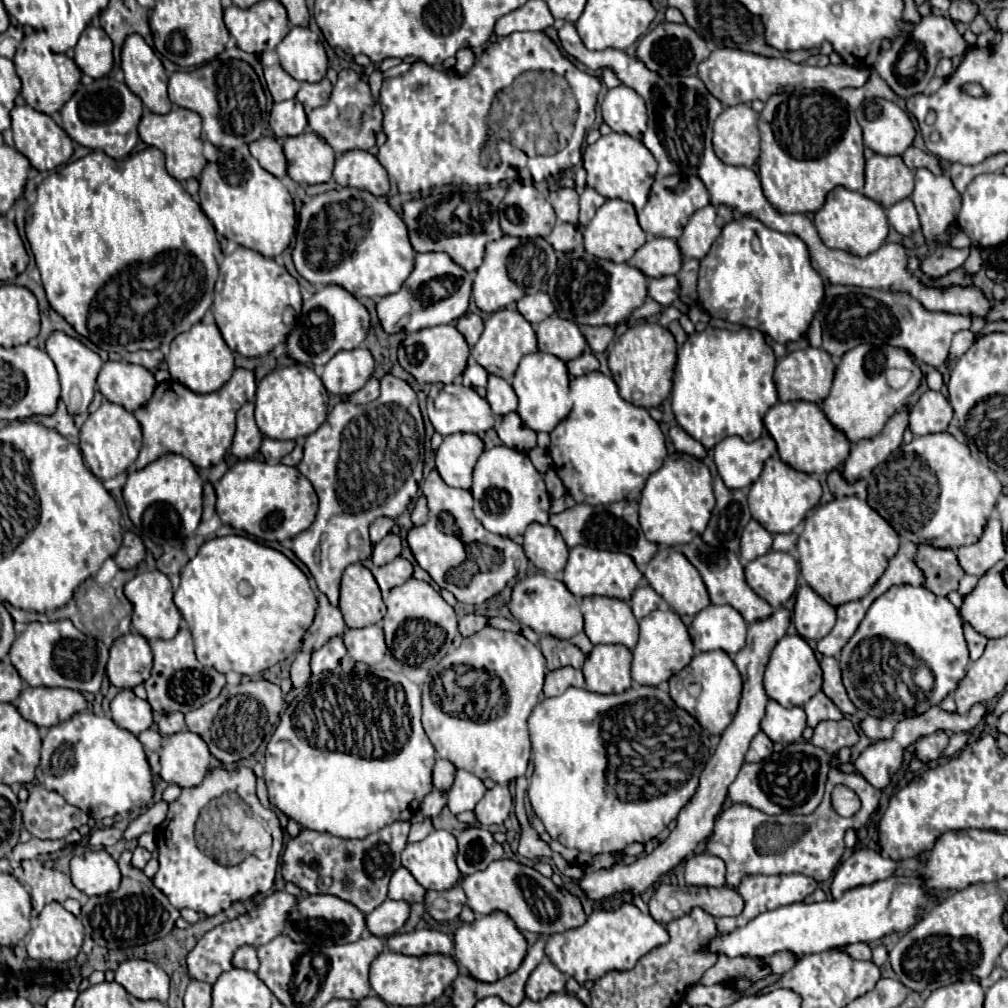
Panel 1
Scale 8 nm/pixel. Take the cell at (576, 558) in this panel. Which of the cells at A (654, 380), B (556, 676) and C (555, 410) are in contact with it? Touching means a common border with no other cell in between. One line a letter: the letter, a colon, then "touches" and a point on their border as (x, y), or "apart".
A: apart
B: apart
C: apart

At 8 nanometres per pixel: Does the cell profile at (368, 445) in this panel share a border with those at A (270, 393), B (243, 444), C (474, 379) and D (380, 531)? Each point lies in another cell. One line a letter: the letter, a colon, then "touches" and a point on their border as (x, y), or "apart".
A: touches (319, 426)
B: apart
C: apart
D: touches (373, 521)

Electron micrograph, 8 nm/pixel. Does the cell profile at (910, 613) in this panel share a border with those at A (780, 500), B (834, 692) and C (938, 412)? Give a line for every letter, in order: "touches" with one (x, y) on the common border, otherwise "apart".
A: apart
B: touches (845, 687)
C: apart

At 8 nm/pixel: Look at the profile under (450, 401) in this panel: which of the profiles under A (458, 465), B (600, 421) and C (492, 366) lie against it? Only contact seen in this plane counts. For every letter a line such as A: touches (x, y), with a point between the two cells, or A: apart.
A: touches (463, 432)
B: apart
C: apart

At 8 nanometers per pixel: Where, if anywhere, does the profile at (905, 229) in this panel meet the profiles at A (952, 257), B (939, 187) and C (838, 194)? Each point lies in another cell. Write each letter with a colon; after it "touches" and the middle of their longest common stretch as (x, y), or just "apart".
A: apart
B: touches (916, 212)
C: touches (887, 218)

